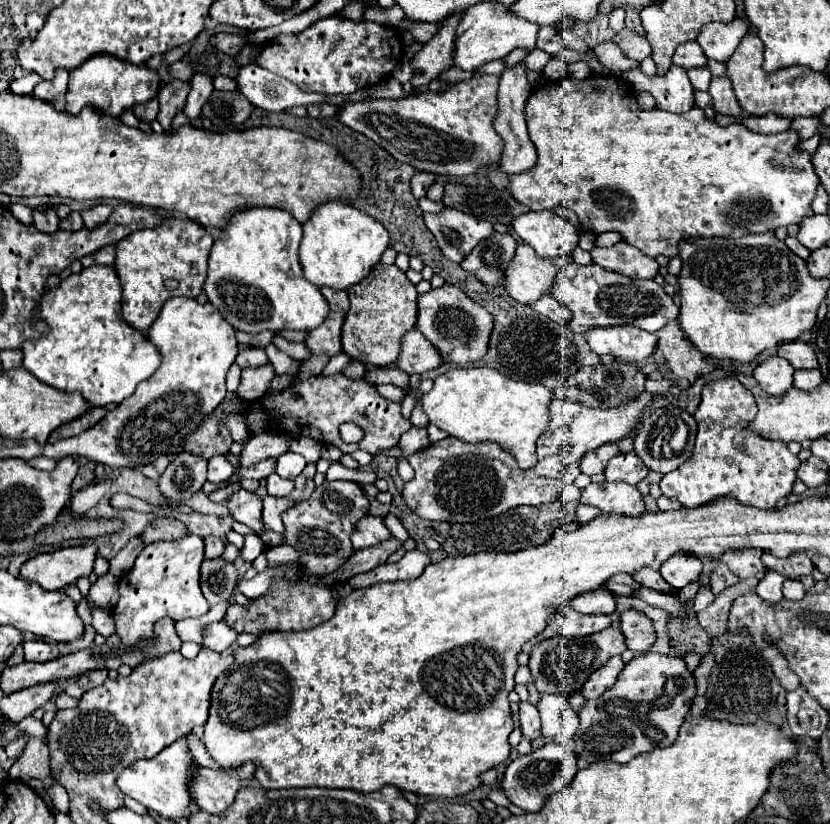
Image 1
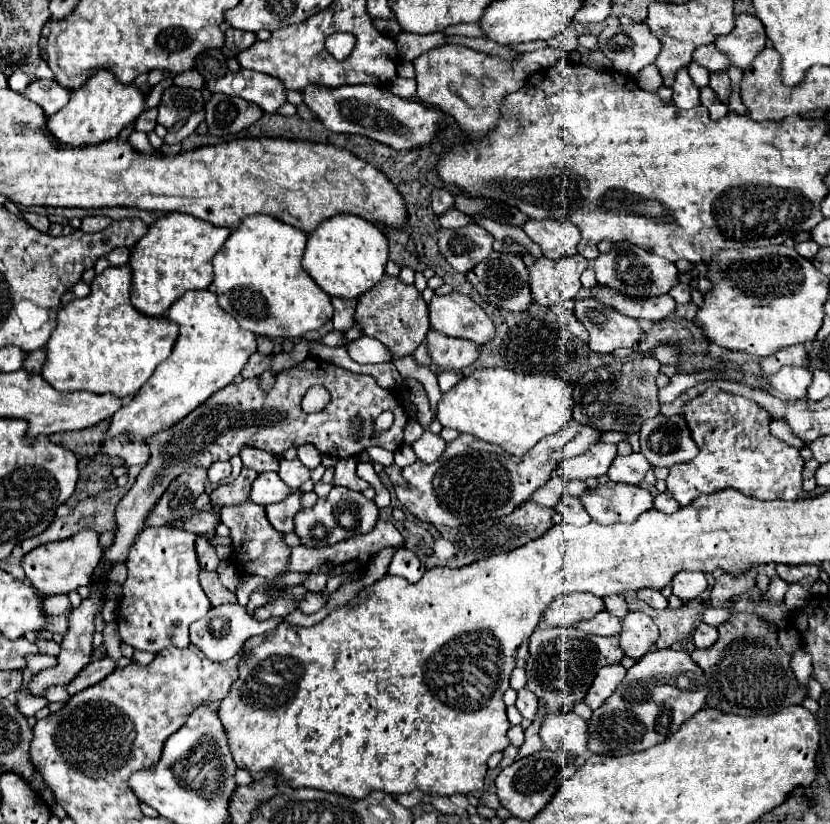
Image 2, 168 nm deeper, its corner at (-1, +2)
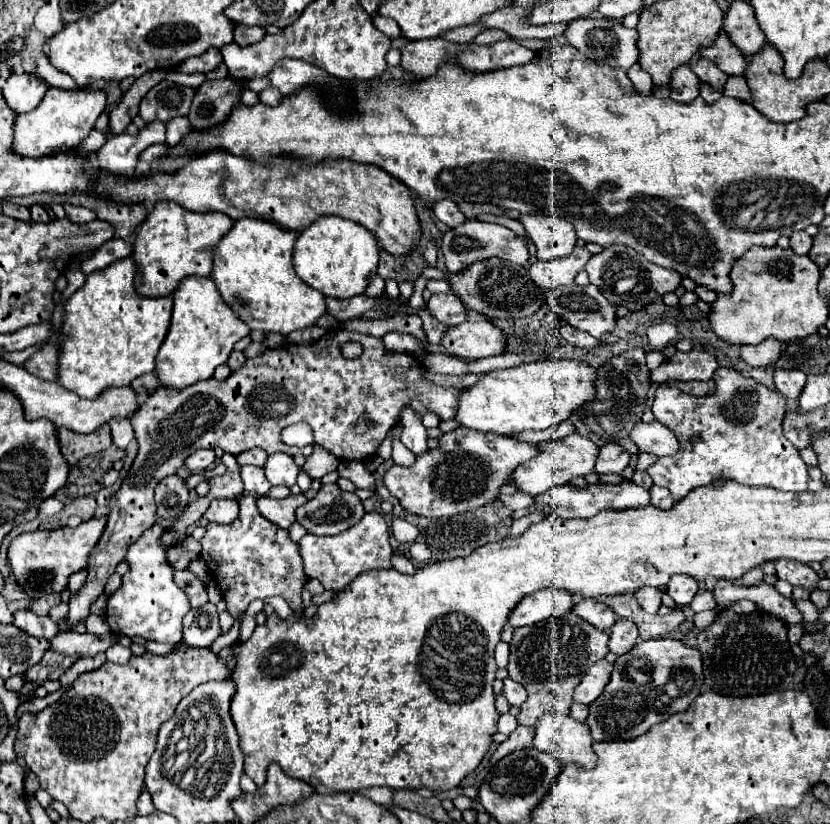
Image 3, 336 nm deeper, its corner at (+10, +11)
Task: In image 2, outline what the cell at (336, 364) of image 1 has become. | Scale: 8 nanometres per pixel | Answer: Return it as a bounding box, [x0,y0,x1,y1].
[347,337,393,363]

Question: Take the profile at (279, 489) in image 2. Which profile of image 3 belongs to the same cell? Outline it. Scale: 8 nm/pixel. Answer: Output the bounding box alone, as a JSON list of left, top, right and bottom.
[242,466,270,498]

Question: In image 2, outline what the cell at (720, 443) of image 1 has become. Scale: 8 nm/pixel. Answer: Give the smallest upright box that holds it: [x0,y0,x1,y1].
[665,387,803,505]

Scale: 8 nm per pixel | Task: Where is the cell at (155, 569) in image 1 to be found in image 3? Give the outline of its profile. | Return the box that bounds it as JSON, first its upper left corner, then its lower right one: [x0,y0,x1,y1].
[104,524,190,644]

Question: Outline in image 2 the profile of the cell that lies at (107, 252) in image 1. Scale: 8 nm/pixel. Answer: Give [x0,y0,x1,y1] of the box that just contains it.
[105,247,131,267]

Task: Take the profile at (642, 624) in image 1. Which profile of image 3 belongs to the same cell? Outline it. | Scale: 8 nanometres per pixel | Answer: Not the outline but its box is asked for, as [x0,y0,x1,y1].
[608,618,638,656]

